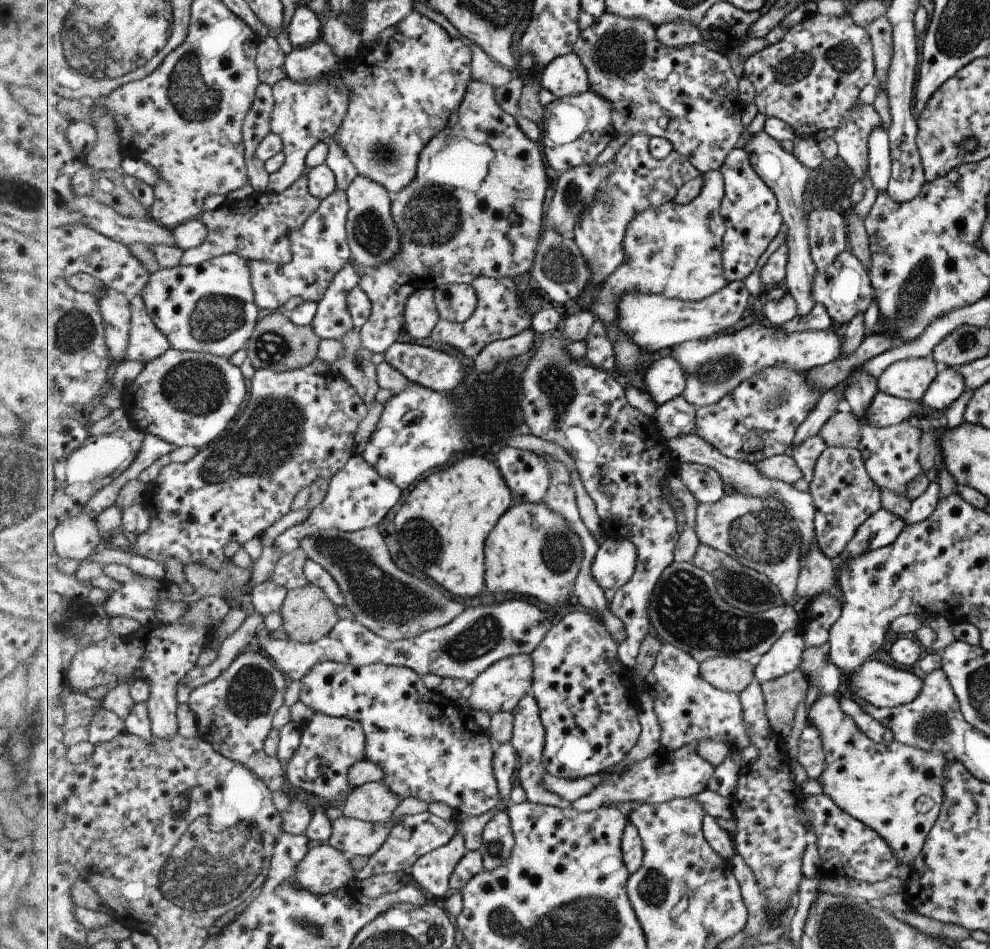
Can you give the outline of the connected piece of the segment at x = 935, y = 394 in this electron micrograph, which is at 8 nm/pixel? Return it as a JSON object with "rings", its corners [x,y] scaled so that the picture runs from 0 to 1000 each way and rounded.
{"rings":[[[952,386],[932,414],[930,421],[932,426],[944,432],[953,432],[961,427],[975,409],[971,394],[966,389]]]}

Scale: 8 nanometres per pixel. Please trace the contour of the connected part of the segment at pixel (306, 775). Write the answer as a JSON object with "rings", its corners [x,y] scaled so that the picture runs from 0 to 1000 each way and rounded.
{"rings":[[[317,751],[316,757],[306,764],[305,781],[301,791],[289,804],[289,821],[294,827],[304,830],[306,836],[324,839],[332,845],[332,848],[336,849],[336,845],[344,843],[348,846],[354,832],[359,830],[354,825],[354,810],[358,805],[370,800],[371,779],[367,764],[354,757],[333,756],[326,751]]]}

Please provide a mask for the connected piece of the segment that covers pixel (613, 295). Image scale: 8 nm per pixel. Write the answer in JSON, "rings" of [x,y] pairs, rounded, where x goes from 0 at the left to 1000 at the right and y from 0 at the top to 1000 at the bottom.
{"rings":[[[727,179],[712,182],[711,195],[708,204],[694,216],[673,213],[667,218],[655,219],[651,224],[644,226],[634,238],[630,258],[633,266],[631,276],[610,297],[608,307],[601,314],[601,320],[595,325],[603,335],[612,341],[615,356],[620,360],[622,369],[622,388],[624,391],[637,390],[643,384],[653,380],[656,371],[647,367],[635,353],[626,347],[625,327],[626,314],[631,309],[667,310],[679,315],[691,317],[707,317],[716,314],[736,299],[732,291],[730,276],[731,249],[735,242],[731,227],[728,226],[729,211],[733,205],[733,192]]]}

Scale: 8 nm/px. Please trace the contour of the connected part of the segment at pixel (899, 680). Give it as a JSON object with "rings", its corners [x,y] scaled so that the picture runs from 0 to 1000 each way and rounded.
{"rings":[[[877,695],[865,706],[857,724],[852,726],[886,746],[900,746],[920,740],[928,729],[930,720],[931,717],[920,708],[894,698]]]}

